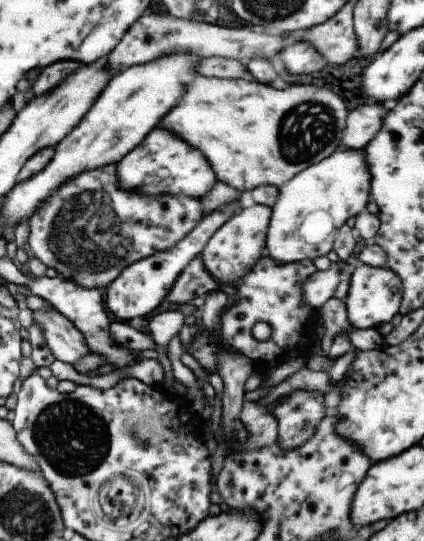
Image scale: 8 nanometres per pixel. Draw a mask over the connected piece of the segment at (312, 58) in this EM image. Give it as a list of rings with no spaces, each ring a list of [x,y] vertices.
[[[307,40],[295,41],[281,52],[281,62],[289,74],[313,74],[323,70],[329,63],[319,50],[315,50]]]

